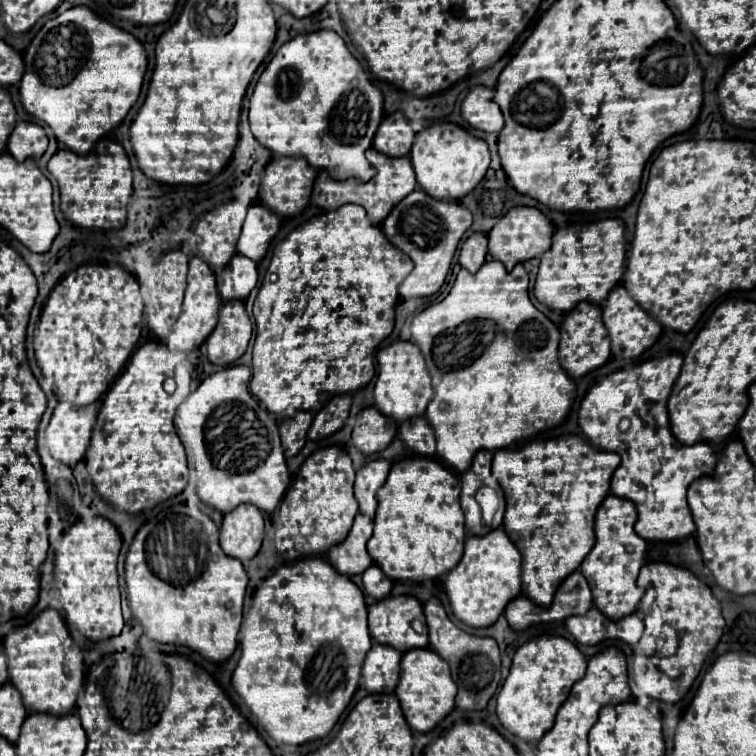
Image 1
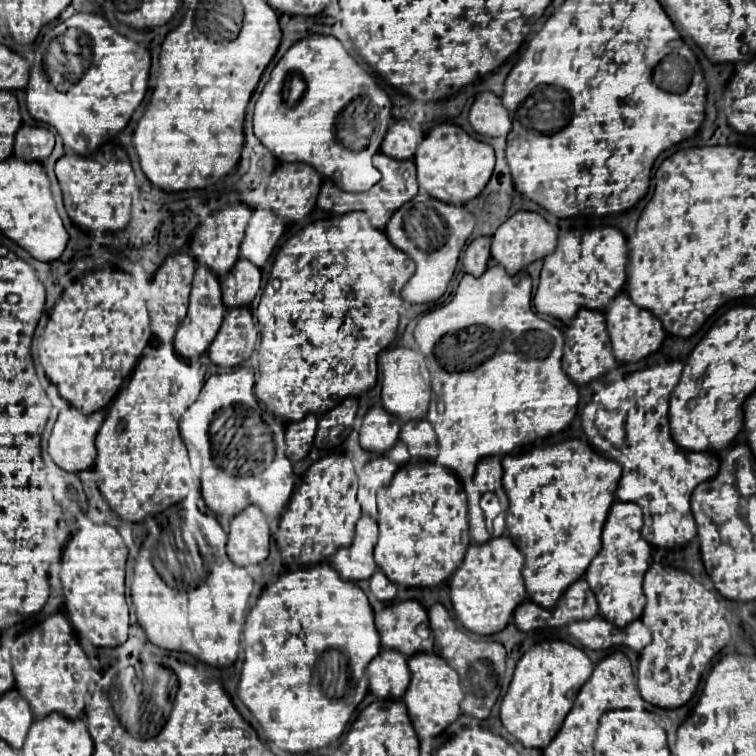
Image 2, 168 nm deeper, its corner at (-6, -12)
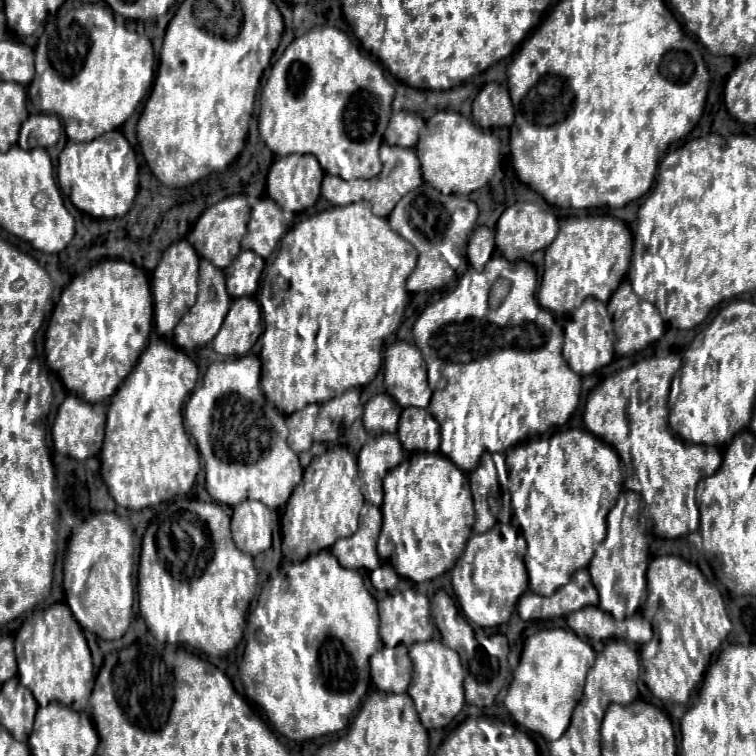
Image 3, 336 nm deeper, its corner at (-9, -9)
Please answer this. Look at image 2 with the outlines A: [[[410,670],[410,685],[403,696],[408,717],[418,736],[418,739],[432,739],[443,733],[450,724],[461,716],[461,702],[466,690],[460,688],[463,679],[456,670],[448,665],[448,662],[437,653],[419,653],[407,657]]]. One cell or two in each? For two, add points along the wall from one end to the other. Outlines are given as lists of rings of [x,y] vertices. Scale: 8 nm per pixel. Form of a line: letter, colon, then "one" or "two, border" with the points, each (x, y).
A: one

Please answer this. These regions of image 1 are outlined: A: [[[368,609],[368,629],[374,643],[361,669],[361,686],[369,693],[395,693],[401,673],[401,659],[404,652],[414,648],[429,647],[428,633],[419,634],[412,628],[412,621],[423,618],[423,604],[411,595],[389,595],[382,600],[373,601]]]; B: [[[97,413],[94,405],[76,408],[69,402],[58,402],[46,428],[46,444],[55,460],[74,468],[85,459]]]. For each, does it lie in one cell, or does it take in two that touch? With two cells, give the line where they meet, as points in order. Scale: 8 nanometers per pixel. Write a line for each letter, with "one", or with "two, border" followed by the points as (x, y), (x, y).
A: two, border (374, 642), (386, 643), (402, 653)
B: one

